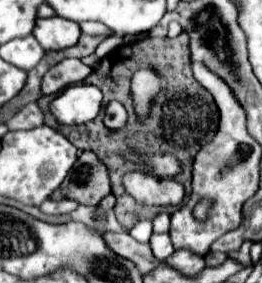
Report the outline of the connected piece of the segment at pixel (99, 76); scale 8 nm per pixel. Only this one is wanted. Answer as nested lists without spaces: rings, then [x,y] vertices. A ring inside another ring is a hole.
[[[180,33],[176,39],[144,37],[144,39],[134,41],[134,43],[124,43],[122,47],[114,49],[112,53],[108,53],[98,63],[98,67],[88,75],[86,83],[96,85],[104,93],[104,101],[116,99],[126,107],[126,111],[130,115],[126,127],[118,129],[118,131],[106,129],[104,123],[102,123],[102,117],[96,117],[94,121],[78,125],[78,127],[54,125],[54,129],[60,131],[72,145],[76,145],[78,149],[94,151],[100,157],[100,161],[108,167],[112,193],[116,195],[114,213],[116,213],[118,223],[124,229],[132,229],[132,225],[136,225],[140,219],[152,219],[154,213],[162,211],[158,207],[138,205],[122,189],[122,185],[120,185],[122,173],[132,171],[134,165],[144,165],[144,163],[128,161],[124,157],[124,153],[128,149],[134,149],[140,155],[148,155],[150,149],[152,149],[152,153],[172,153],[182,163],[182,173],[176,175],[176,179],[180,183],[190,183],[190,171],[192,171],[194,155],[200,151],[202,145],[210,143],[212,137],[216,135],[218,109],[216,109],[214,99],[210,97],[210,93],[206,93],[206,89],[202,89],[194,81],[194,75],[192,75],[190,67],[192,65],[190,65],[190,51],[188,51],[188,35],[186,33]],[[142,67],[150,67],[160,75],[162,89],[156,95],[156,99],[152,101],[152,109],[150,109],[148,119],[144,123],[136,123],[136,113],[134,113],[134,103],[132,103],[132,93],[130,93],[130,79],[132,79],[132,73],[142,69]]]

